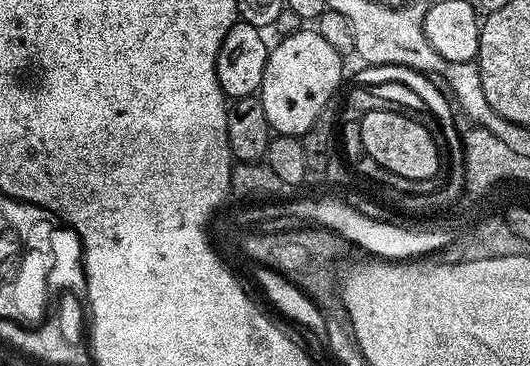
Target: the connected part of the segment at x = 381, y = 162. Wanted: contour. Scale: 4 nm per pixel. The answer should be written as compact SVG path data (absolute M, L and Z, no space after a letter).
M372 111L358 122L364 148L372 156L375 167L392 172L396 176L412 180L428 180L435 177L438 170L438 146L429 129L416 120L398 115L392 111Z

